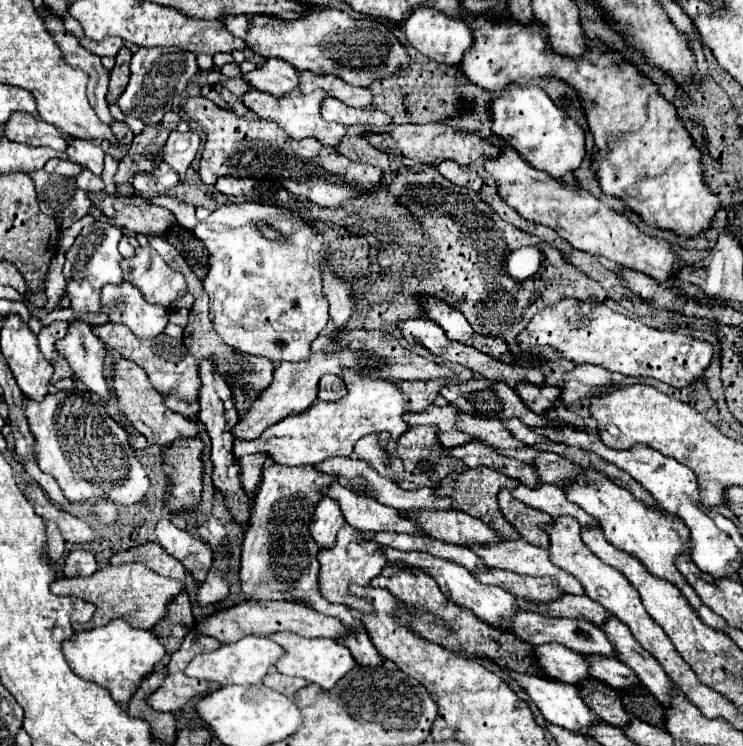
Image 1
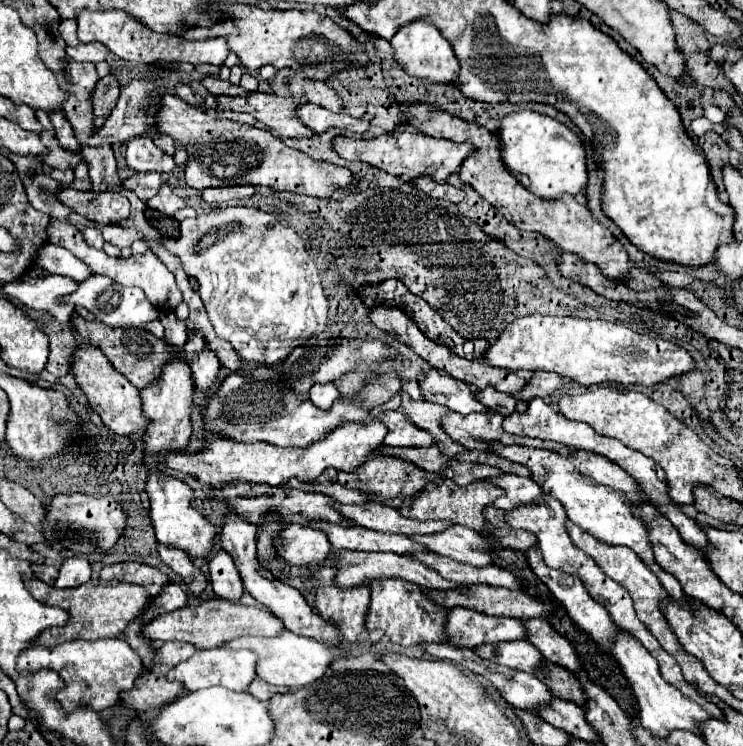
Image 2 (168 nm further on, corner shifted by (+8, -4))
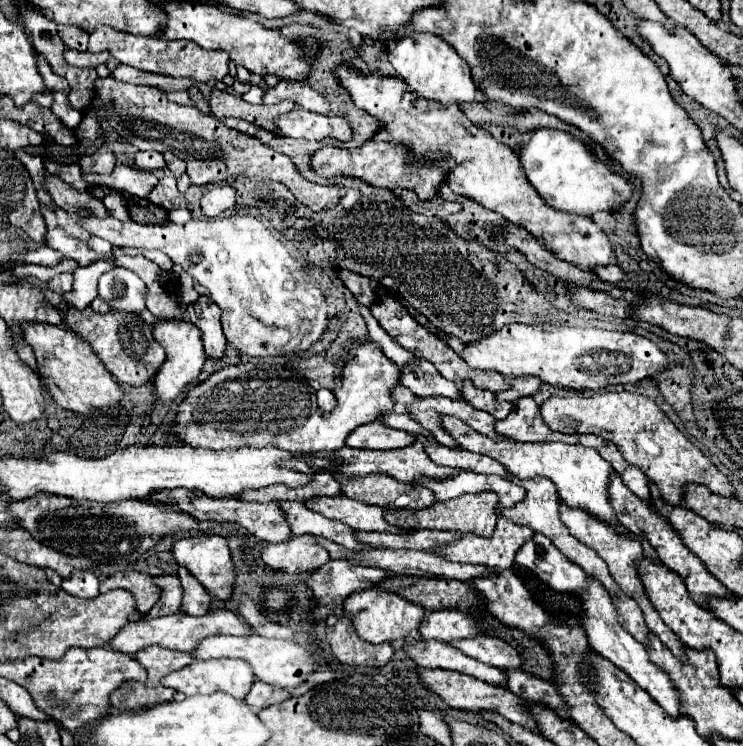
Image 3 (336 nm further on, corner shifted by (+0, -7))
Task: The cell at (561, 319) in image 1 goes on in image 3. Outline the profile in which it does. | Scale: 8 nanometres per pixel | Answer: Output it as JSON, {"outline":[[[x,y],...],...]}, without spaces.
{"outline":[[[512,323],[470,343],[462,351],[462,359],[474,369],[496,371],[504,377],[538,377],[554,387],[576,391],[604,389],[616,383],[638,383],[666,369],[666,355],[646,337],[604,329],[554,327],[554,325],[522,325]]]}

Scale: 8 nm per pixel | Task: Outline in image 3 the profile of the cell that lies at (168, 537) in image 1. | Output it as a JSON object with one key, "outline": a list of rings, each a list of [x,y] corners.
{"outline":[[[184,567],[178,569],[178,577],[180,577],[182,589],[184,589],[180,611],[186,613],[186,615],[204,615],[204,613],[208,613],[208,609],[210,609],[208,591]]]}

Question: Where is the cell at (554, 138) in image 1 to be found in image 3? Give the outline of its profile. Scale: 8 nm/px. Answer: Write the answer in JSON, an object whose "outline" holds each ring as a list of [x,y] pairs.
{"outline":[[[536,129],[530,141],[522,147],[520,163],[528,181],[540,193],[546,205],[584,217],[592,217],[598,211],[616,213],[630,197],[634,187],[608,165],[594,159],[584,143],[574,135],[556,129]]]}

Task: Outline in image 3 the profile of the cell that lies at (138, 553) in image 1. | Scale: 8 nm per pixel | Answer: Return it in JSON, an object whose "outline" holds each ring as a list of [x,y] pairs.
{"outline":[[[122,571],[100,583],[100,593],[112,591],[112,589],[130,591],[134,595],[136,611],[140,615],[146,615],[150,607],[160,599],[160,589],[152,583],[152,577],[142,575],[138,571]]]}

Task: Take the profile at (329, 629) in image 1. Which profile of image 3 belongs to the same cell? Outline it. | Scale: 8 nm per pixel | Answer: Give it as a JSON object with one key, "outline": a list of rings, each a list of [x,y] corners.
{"outline":[[[226,609],[210,611],[202,617],[176,613],[176,615],[168,615],[168,617],[158,617],[158,619],[130,621],[118,631],[118,635],[108,645],[110,645],[110,649],[120,651],[120,653],[128,653],[128,655],[134,655],[136,651],[140,651],[144,647],[150,647],[150,645],[160,645],[160,647],[166,647],[166,649],[190,653],[204,637],[220,635],[220,633],[224,633],[224,635],[248,635],[250,627],[240,615],[236,615],[232,611],[226,611]]]}

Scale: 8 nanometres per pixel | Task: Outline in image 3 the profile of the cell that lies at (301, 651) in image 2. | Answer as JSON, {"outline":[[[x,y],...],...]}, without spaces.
{"outline":[[[250,633],[250,635],[244,635],[244,637],[234,637],[234,635],[214,635],[214,637],[208,637],[208,639],[202,639],[202,643],[192,651],[192,657],[194,659],[244,659],[252,671],[254,671],[254,677],[268,683],[268,685],[274,685],[274,687],[298,687],[304,683],[304,679],[314,671],[314,659],[312,655],[300,647],[298,643],[292,643],[292,641],[284,641],[284,639],[266,639],[266,637],[260,637],[256,633]]]}

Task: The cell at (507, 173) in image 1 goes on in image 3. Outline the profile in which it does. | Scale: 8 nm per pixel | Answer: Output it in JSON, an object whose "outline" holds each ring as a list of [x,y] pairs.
{"outline":[[[346,65],[336,67],[336,81],[350,93],[356,107],[378,119],[378,123],[388,131],[390,143],[408,147],[412,155],[420,155],[428,161],[452,157],[456,165],[448,171],[446,183],[456,195],[468,197],[482,207],[500,213],[508,223],[524,227],[548,251],[580,269],[590,271],[594,265],[612,263],[614,249],[606,233],[590,217],[548,207],[526,179],[518,155],[510,147],[498,143],[488,131],[470,123],[460,107],[440,107],[436,101],[416,99],[416,95],[400,87],[398,77]]]}

